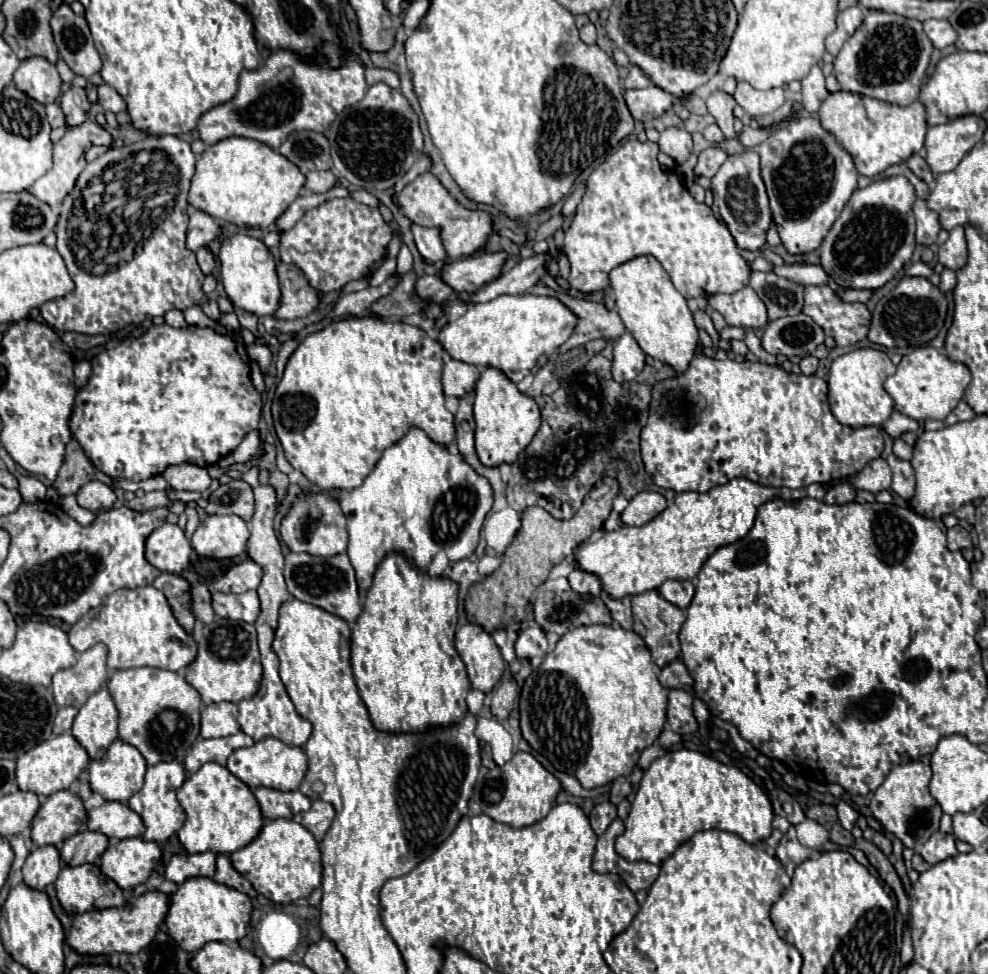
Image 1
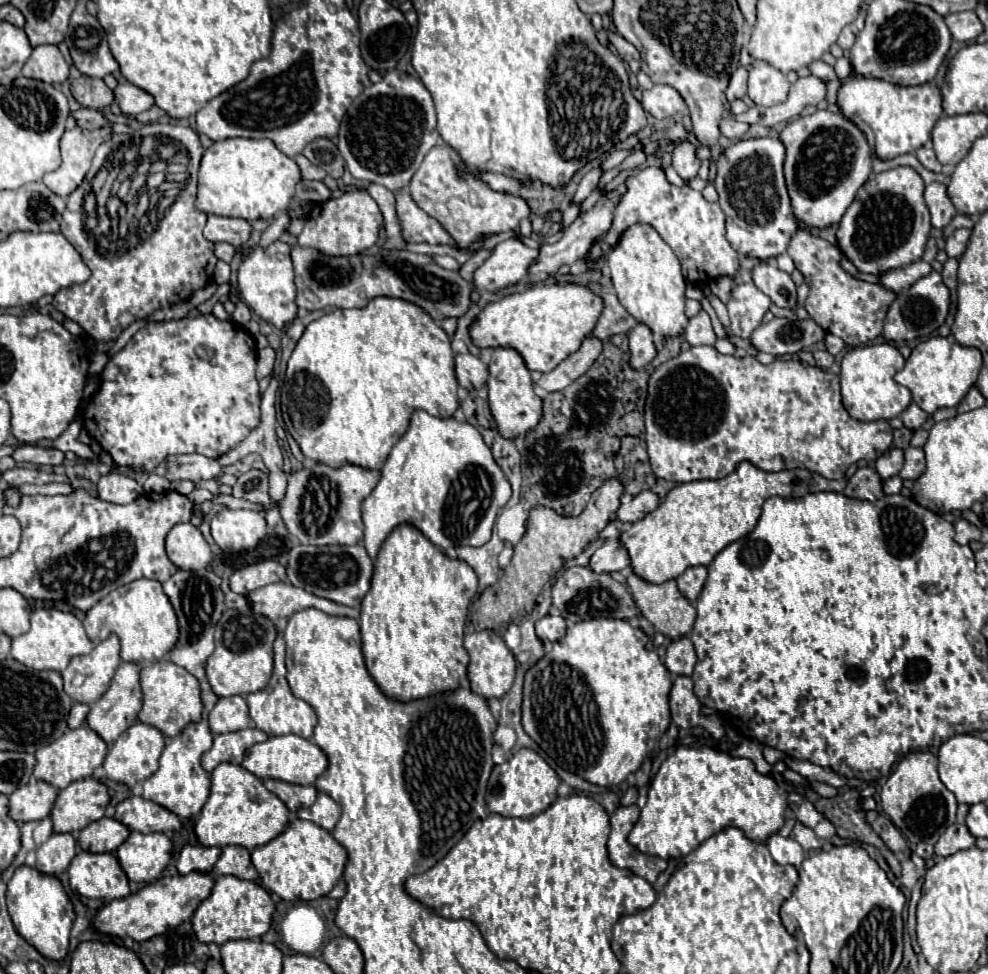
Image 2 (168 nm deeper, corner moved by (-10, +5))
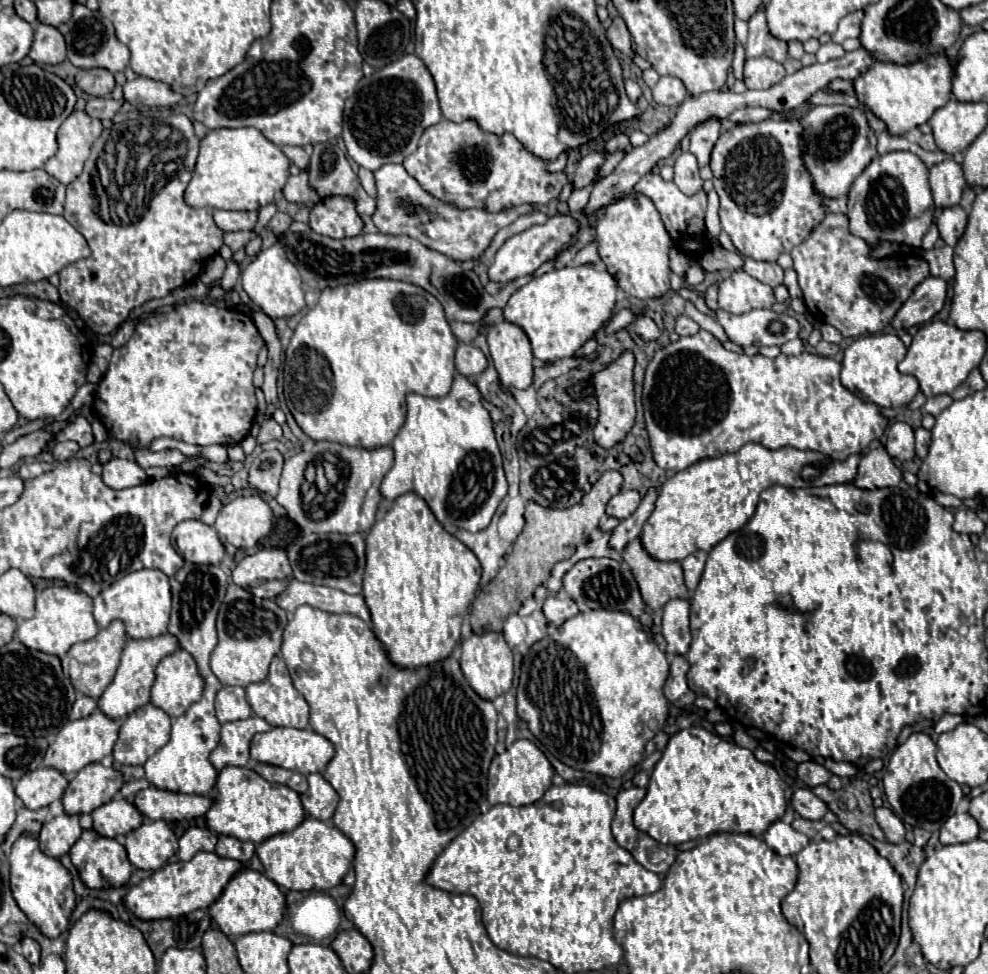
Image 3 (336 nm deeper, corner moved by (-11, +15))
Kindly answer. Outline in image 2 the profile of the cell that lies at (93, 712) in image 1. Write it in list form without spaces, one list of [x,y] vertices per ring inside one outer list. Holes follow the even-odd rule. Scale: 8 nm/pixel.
[[[121,662],[121,666],[117,668],[109,690],[101,696],[101,700],[97,700],[91,706],[91,712],[87,716],[87,724],[111,746],[111,742],[115,742],[115,738],[119,738],[119,734],[123,734],[135,720],[137,714],[141,710],[141,684],[139,684],[139,664],[135,662]]]

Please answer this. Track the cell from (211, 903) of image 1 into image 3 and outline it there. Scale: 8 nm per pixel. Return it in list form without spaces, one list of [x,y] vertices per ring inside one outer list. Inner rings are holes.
[[[242,868],[226,884],[226,888],[222,890],[222,896],[218,896],[218,900],[214,900],[208,906],[208,914],[218,924],[218,928],[230,940],[234,940],[234,938],[248,934],[248,932],[272,930],[282,920],[284,908],[286,908],[284,892],[272,880],[268,880],[264,874],[260,874],[256,870]]]

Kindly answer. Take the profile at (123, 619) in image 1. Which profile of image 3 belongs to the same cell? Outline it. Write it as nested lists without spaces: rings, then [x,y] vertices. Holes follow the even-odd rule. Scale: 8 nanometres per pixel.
[[[138,570],[116,580],[104,592],[94,598],[94,620],[100,628],[106,628],[112,620],[122,620],[126,634],[132,640],[148,640],[168,632],[170,620],[170,584],[168,576],[160,570]]]

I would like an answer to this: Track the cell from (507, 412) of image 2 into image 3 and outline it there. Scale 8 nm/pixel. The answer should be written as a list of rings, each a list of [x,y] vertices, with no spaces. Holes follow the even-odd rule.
[[[510,322],[492,324],[486,332],[490,356],[502,390],[526,390],[532,386],[532,350],[524,330]]]

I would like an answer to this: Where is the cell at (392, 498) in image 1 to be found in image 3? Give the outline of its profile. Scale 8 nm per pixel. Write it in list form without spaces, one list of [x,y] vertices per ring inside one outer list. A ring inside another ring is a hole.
[[[458,374],[448,396],[426,398],[408,394],[406,402],[406,422],[392,442],[394,464],[380,484],[382,500],[392,502],[402,494],[416,492],[448,532],[460,528],[480,532],[488,528],[508,492],[508,480],[478,388]]]

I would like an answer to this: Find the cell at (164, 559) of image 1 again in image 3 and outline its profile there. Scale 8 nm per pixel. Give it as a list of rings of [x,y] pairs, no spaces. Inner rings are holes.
[[[184,520],[172,532],[174,544],[182,558],[194,564],[218,564],[224,556],[224,546],[212,526],[200,520]]]

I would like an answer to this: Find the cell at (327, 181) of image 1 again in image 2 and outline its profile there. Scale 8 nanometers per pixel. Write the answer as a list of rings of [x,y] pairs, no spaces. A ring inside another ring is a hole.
[[[299,154],[299,156],[295,158],[295,162],[297,162],[297,166],[299,166],[299,170],[301,170],[301,176],[303,176],[305,180],[323,180],[323,178],[327,176],[321,168],[317,168],[315,164],[311,164],[303,154]]]

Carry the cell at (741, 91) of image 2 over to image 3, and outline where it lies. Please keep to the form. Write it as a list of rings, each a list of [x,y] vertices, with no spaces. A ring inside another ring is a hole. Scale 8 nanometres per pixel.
[[[756,12],[750,18],[748,28],[750,28],[750,36],[748,36],[748,42],[746,42],[746,58],[768,56],[776,62],[786,60],[788,48],[786,48],[786,44],[780,44],[780,40],[772,40],[772,36],[768,36],[764,12]]]

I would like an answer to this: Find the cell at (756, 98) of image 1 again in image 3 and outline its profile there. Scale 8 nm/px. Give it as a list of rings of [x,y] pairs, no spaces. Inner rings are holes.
[[[752,58],[744,64],[744,82],[750,90],[766,90],[778,84],[786,76],[786,70],[780,62],[772,58]]]

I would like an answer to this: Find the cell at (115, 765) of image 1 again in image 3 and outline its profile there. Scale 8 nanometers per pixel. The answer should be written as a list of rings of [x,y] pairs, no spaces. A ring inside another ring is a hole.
[[[146,704],[132,712],[120,726],[120,736],[114,746],[114,762],[120,766],[140,766],[154,756],[170,736],[170,716]]]

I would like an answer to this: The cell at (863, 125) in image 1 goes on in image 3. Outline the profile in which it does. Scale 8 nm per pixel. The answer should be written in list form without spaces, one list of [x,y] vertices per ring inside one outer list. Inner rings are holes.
[[[942,54],[928,56],[926,60],[908,66],[874,62],[854,80],[854,90],[864,110],[886,124],[888,134],[904,136],[908,130],[926,124],[932,114],[952,98],[952,66]]]

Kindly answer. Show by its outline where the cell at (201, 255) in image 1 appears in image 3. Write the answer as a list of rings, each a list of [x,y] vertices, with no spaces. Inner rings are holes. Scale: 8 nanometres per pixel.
[[[226,232],[224,234],[224,244],[230,246],[232,252],[244,248],[248,244],[248,240],[252,240],[256,234],[254,232]]]

